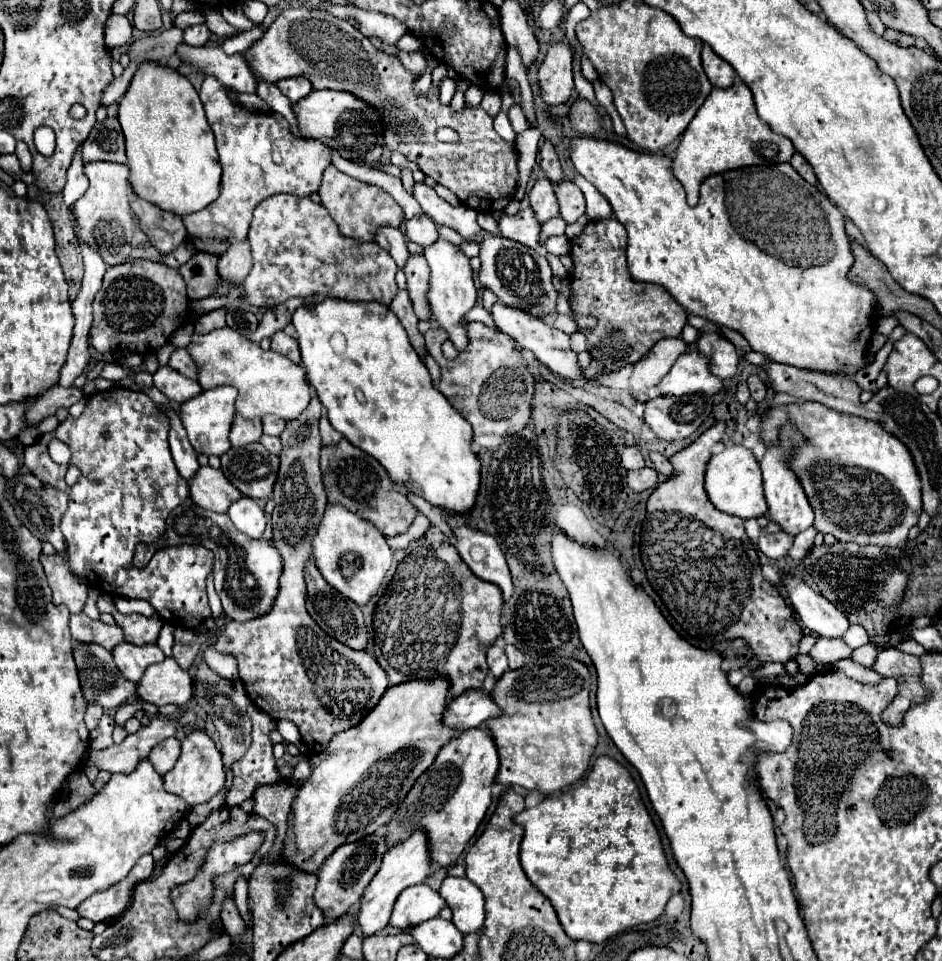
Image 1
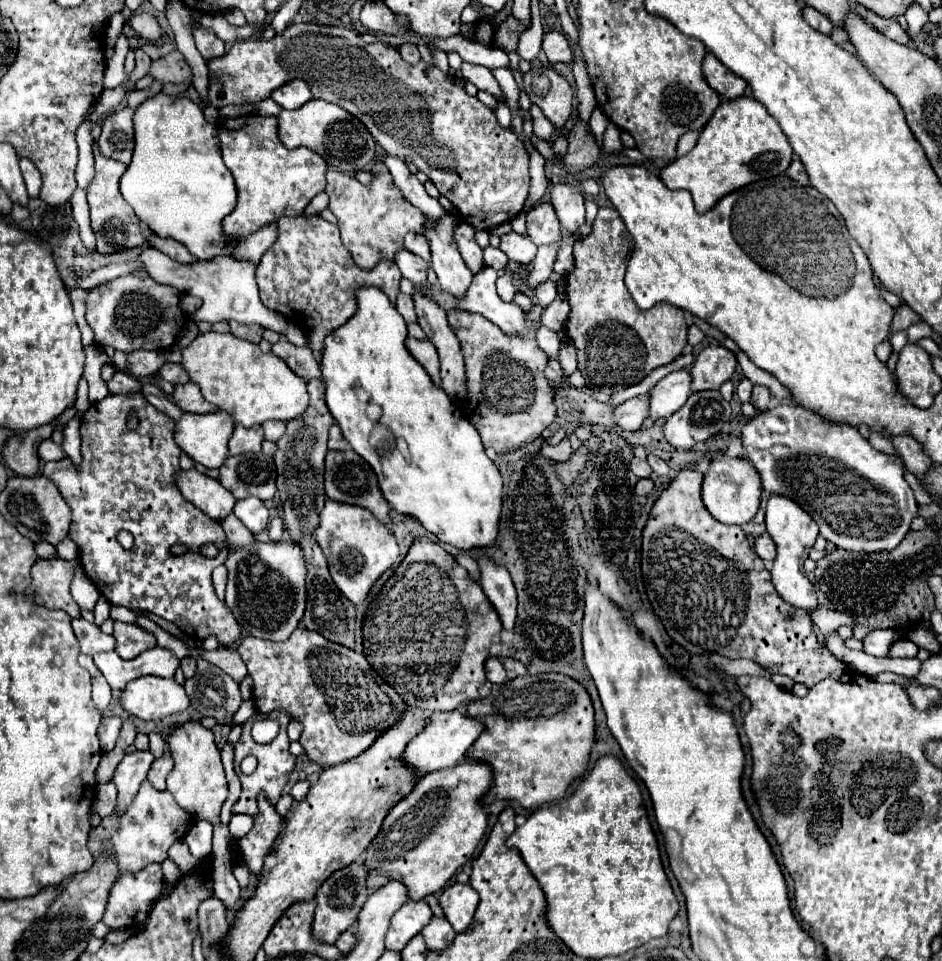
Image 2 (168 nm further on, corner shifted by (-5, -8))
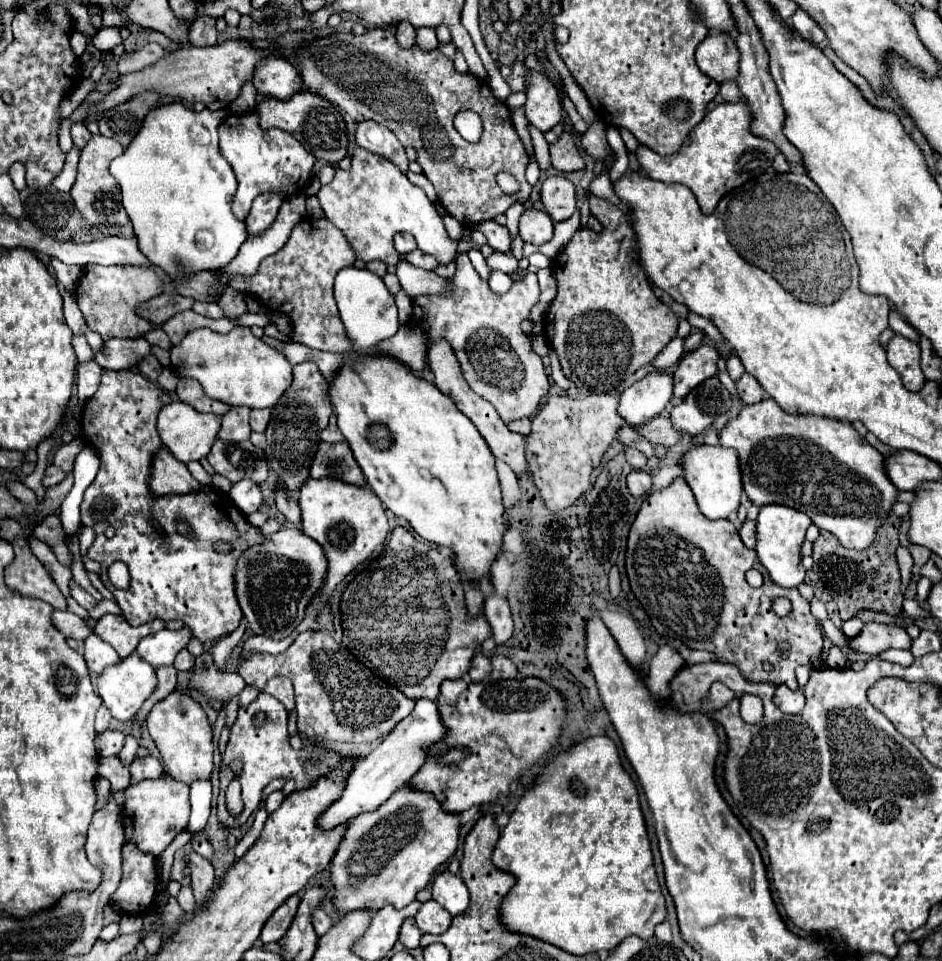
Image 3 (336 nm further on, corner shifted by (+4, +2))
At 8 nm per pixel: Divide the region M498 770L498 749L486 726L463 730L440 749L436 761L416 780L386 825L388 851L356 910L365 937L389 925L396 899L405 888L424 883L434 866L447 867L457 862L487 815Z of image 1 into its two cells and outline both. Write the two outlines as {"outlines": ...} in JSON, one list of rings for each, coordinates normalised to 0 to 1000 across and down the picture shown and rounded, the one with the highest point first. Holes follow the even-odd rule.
{"outlines":[[[[515,755],[489,761],[467,779],[463,792],[442,812],[410,858],[413,879],[430,874],[441,862],[447,861],[453,866],[461,901],[481,900],[517,848],[516,843],[523,832],[521,820],[529,801],[529,779],[520,759]]],[[[441,862],[430,874],[413,879],[412,886],[406,894],[404,903],[400,911],[397,911],[392,923],[389,924],[378,947],[379,958],[384,965],[383,968],[387,975],[399,973],[413,963],[415,949],[424,930],[434,922],[450,919],[460,903],[456,877],[450,862]]]]}

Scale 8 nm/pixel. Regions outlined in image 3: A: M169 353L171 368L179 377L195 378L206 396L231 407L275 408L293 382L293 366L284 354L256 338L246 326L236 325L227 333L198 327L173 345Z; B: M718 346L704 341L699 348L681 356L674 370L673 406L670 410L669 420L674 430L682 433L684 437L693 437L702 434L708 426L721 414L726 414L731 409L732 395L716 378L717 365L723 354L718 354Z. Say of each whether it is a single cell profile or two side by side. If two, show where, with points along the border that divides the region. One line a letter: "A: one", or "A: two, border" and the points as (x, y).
A: one
B: two, border (714, 377), (704, 379), (681, 398), (674, 401)

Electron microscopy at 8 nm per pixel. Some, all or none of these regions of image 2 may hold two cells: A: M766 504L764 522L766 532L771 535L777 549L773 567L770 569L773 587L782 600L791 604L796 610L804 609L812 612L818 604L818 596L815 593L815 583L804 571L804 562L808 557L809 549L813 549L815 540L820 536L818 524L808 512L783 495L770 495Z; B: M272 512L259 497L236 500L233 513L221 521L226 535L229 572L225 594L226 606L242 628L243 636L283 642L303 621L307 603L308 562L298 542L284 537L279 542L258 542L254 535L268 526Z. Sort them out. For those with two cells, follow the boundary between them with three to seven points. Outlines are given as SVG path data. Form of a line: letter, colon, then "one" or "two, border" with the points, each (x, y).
A: one
B: two, border (234, 513), (243, 524), (253, 535)

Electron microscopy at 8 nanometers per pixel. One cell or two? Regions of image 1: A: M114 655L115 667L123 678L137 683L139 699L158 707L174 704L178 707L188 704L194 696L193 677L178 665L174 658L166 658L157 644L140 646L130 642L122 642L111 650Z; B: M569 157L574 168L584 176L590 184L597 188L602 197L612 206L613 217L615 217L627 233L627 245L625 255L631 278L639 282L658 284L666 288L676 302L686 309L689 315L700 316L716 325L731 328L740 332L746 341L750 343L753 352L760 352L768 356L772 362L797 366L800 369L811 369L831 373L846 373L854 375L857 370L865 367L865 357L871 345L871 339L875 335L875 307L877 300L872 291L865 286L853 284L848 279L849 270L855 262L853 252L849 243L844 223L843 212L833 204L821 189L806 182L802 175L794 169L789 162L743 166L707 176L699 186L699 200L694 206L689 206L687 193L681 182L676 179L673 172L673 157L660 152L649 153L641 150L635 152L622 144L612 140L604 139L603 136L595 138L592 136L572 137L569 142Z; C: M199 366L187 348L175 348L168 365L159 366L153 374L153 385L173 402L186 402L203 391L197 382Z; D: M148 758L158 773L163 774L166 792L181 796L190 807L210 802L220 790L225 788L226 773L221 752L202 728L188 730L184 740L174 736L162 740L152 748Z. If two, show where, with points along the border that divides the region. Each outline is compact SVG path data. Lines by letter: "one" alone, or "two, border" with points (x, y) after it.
A: two, border (165, 657), (153, 663), (143, 673), (137, 683)
B: one
C: two, border (167, 366), (182, 374), (196, 380)
D: two, border (181, 740), (177, 759), (173, 766), (163, 775)

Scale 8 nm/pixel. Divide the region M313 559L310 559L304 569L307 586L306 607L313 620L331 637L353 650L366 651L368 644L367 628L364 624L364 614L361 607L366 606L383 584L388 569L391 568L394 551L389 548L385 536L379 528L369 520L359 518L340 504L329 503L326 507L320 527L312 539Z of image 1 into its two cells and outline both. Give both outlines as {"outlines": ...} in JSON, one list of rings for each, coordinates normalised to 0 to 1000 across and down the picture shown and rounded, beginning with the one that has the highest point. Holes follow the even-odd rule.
{"outlines":[[[[351,523],[346,528],[340,548],[334,554],[331,569],[332,585],[341,595],[343,604],[346,604],[352,612],[356,612],[358,616],[374,624],[381,632],[389,631],[395,621],[403,615],[409,607],[410,596],[415,591],[418,575],[402,549],[394,545],[392,541],[381,539],[361,524]]],[[[329,582],[323,592],[324,608],[326,610],[325,632],[332,645],[351,663],[363,670],[367,670],[375,676],[389,677],[391,670],[390,653],[386,649],[386,639],[383,632],[379,631],[370,622],[352,612],[346,604],[343,604],[341,595],[335,590],[332,582]]]]}

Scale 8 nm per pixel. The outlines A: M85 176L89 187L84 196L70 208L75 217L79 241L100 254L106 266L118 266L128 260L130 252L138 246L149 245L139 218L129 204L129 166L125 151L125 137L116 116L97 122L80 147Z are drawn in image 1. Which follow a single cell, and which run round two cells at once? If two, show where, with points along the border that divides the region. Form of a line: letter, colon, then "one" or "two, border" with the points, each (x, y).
A: two, border (84, 165), (89, 161), (95, 160), (119, 162), (126, 165)

